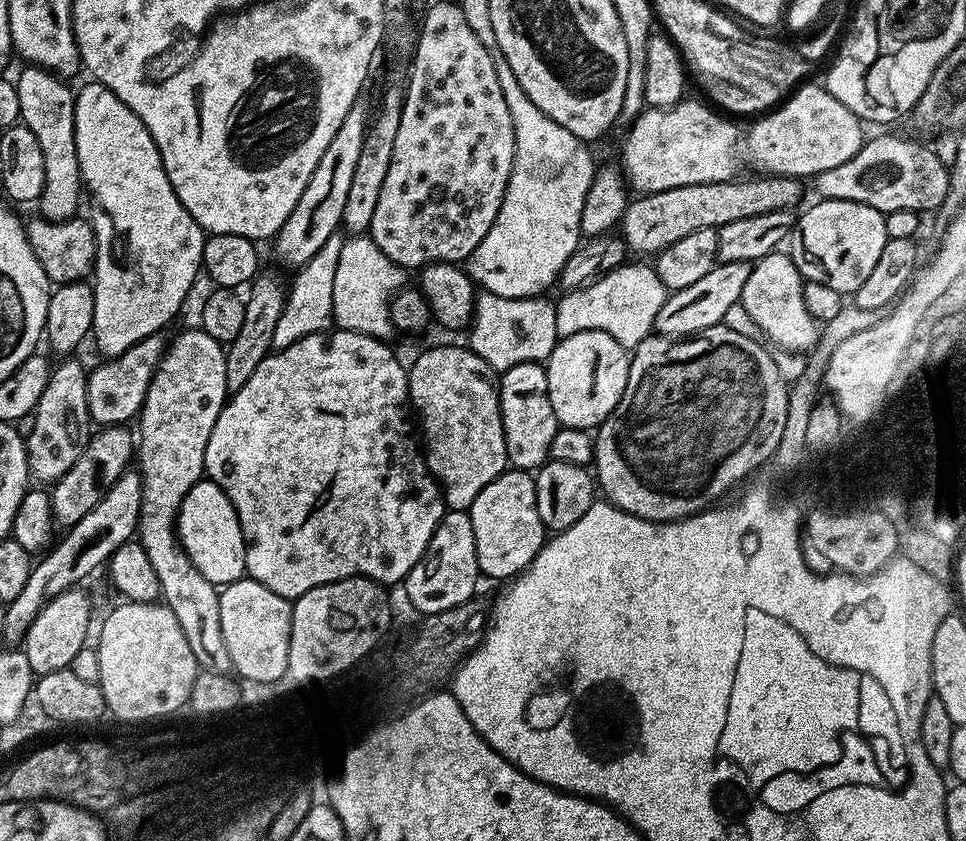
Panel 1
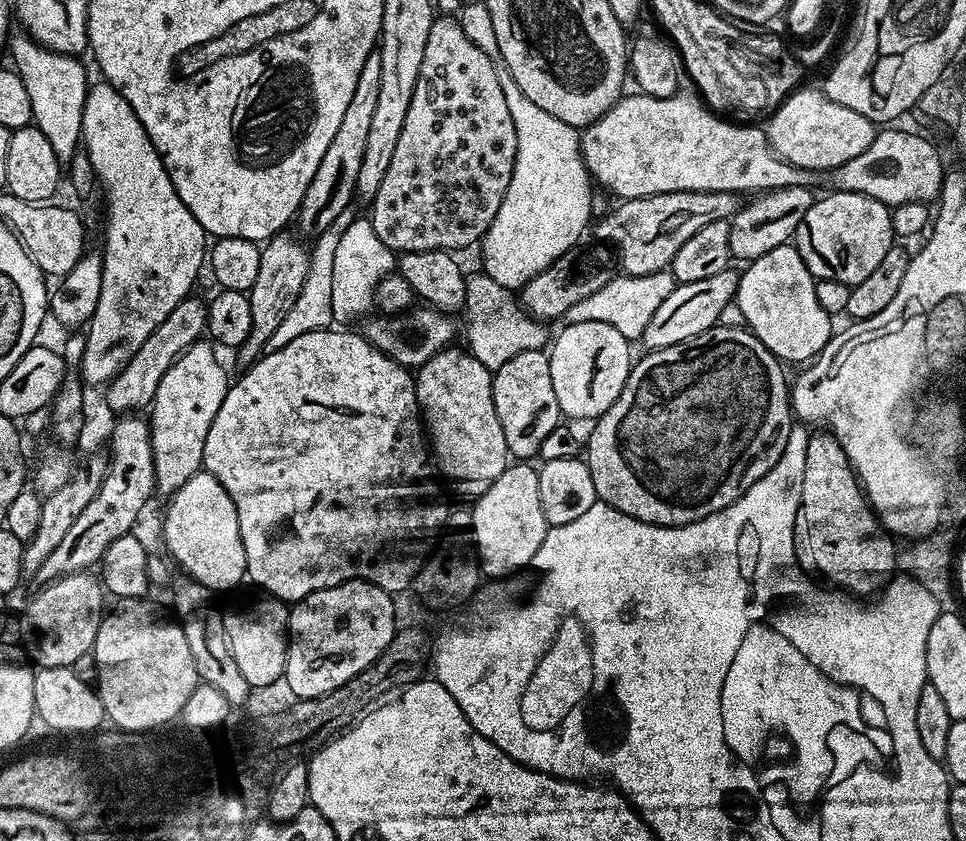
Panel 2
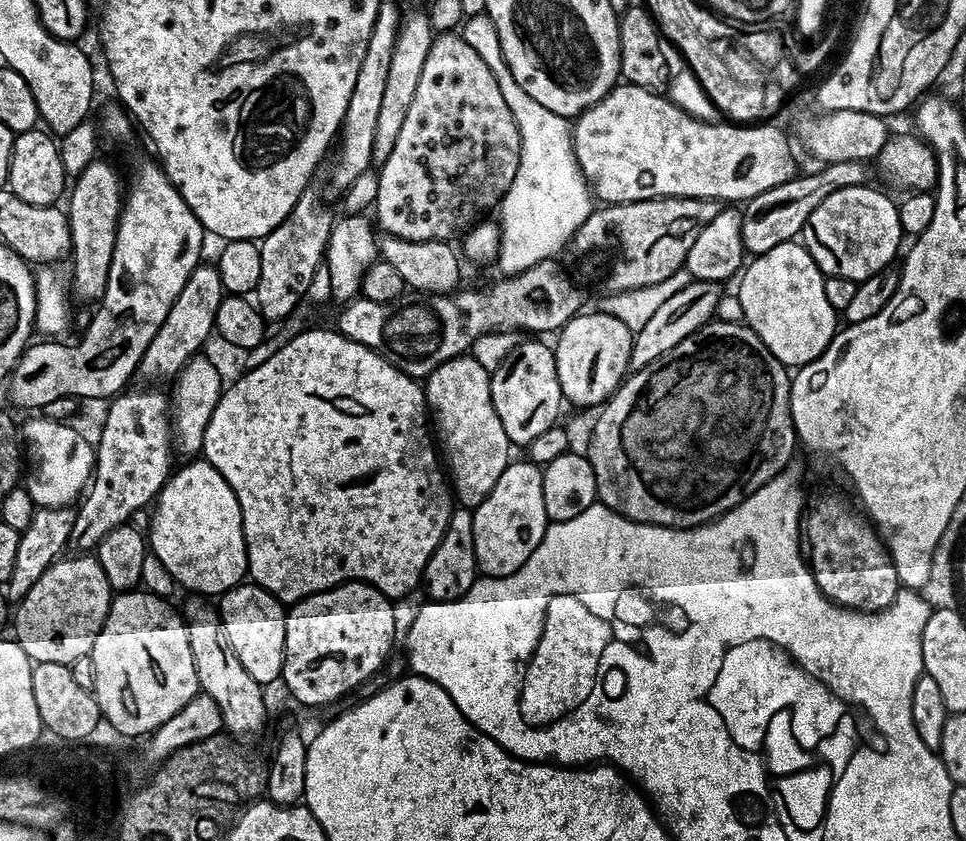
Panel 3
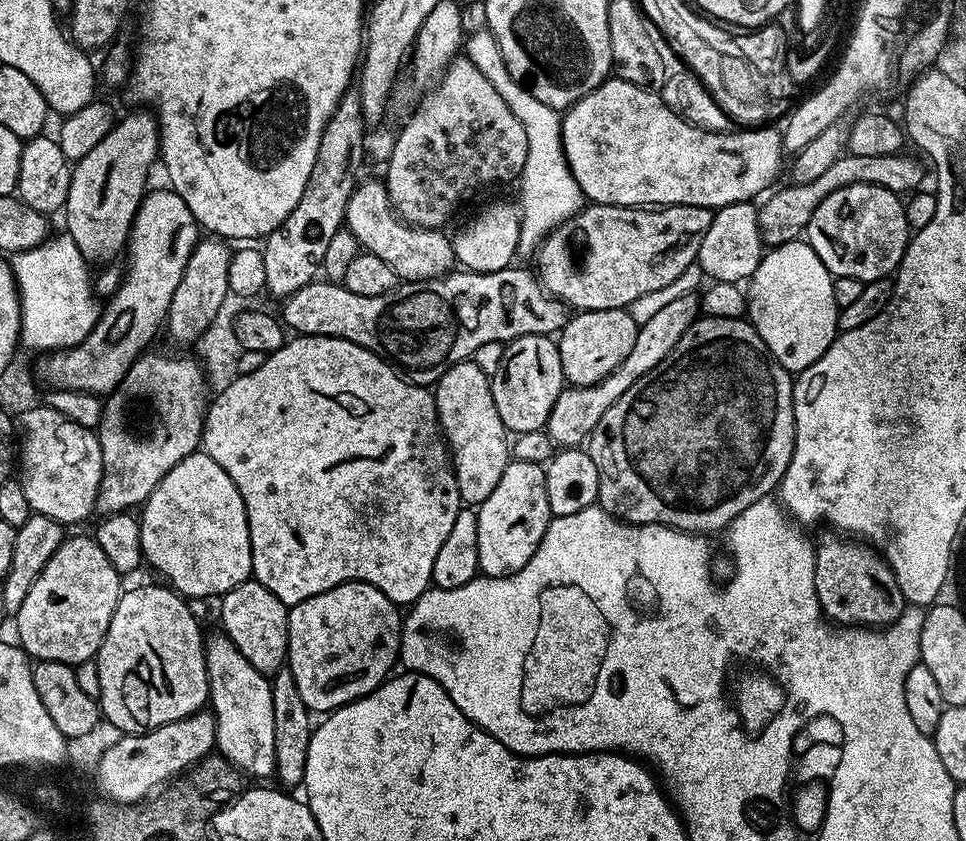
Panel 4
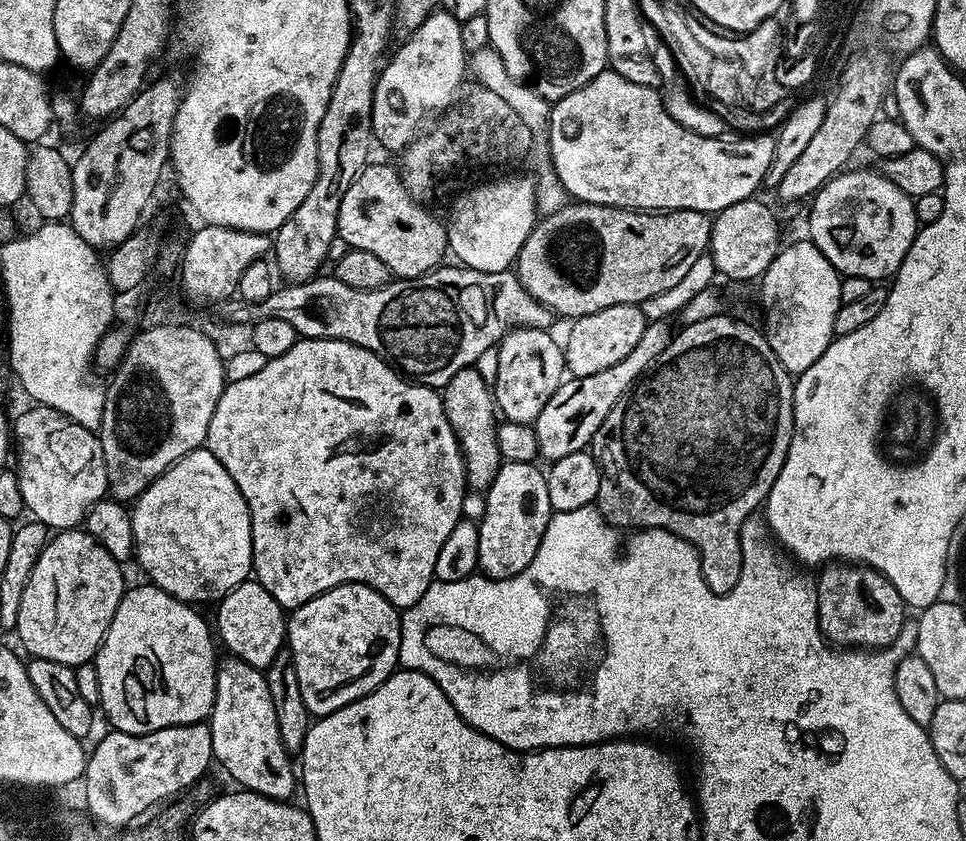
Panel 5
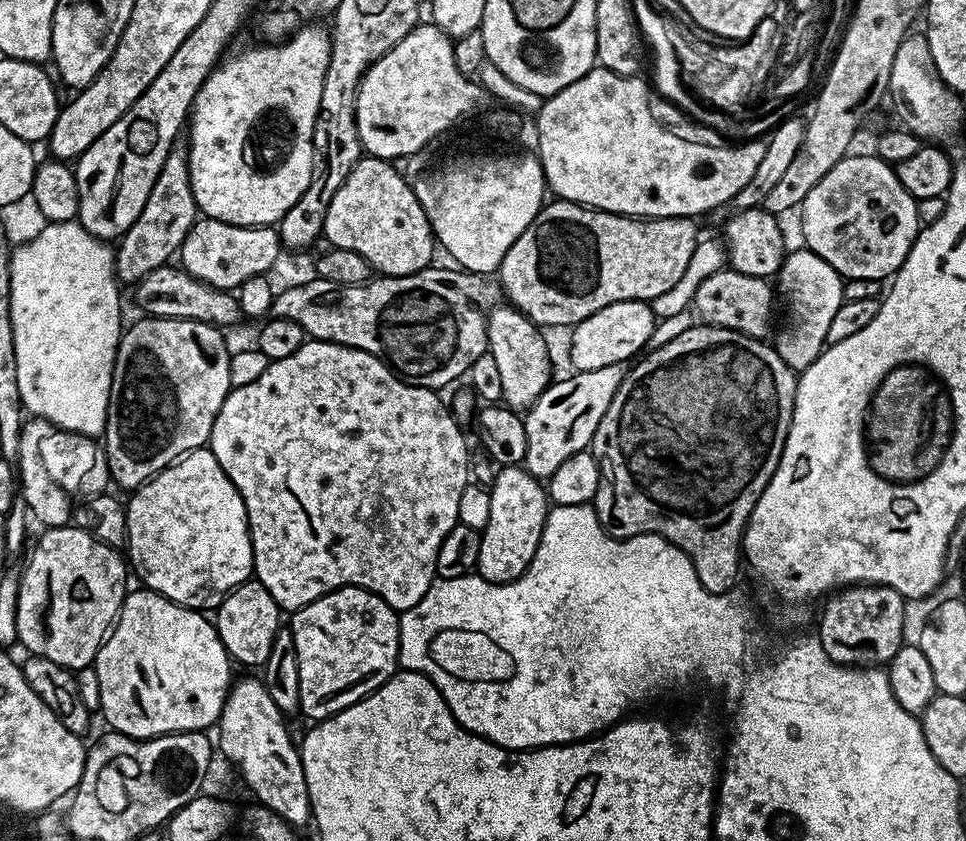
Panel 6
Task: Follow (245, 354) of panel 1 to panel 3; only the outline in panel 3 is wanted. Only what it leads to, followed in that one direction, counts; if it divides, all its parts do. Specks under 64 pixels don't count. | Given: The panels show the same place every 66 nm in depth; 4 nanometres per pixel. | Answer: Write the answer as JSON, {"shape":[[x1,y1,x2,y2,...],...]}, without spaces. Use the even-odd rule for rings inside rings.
{"shape":[[309,186,298,198,298,202,286,214,286,218,270,235,259,241,262,254,262,274,258,274,258,286,254,293,254,303,265,321,283,322,307,297,314,274,325,263,325,252,334,223,334,215,324,205,316,186]]}

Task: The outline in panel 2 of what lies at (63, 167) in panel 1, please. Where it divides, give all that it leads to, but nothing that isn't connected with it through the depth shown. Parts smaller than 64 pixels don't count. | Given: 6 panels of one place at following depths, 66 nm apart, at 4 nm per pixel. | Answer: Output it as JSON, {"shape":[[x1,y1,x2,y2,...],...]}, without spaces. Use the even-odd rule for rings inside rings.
{"shape":[[18,32,11,37,8,50,12,54,11,63,26,86,30,99,33,124,45,134,51,150,59,161,68,162,79,151,82,140,82,114,85,110,85,98,90,87,90,79,81,63,74,56,63,55,42,47,32,37]]}

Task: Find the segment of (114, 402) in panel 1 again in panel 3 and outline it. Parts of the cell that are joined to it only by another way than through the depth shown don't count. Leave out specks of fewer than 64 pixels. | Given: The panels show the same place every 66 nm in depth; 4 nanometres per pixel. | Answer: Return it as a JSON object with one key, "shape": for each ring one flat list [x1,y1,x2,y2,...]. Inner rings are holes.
{"shape":[[202,262,192,271,190,278,186,282,186,286,182,286,182,294,178,294,178,298,174,302,174,306,170,306,170,314,166,314,166,322,162,322,162,326,158,330,158,334,154,334,154,338,150,338,150,346,146,348,145,354,140,359,138,369,139,375,146,378,162,378,173,379,179,375,185,363,197,355,204,343,208,340,208,335,213,335,216,326,216,315,218,314,218,306,225,298,225,290,220,281,220,272,211,263]]}

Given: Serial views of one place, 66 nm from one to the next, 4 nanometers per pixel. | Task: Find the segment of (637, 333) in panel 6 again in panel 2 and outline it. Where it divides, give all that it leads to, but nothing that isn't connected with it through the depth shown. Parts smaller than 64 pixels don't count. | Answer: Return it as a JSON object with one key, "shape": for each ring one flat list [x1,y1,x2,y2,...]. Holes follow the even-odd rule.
{"shape":[[600,321,568,324,561,330,560,337,555,340,556,337,551,341,550,351,547,355,550,364,550,379,561,413,572,422,577,422,576,420,588,420,587,422,599,420,603,412,610,410,610,406,614,406,618,394,622,394,622,386,626,386,626,378,634,363,633,345,609,323]]}

